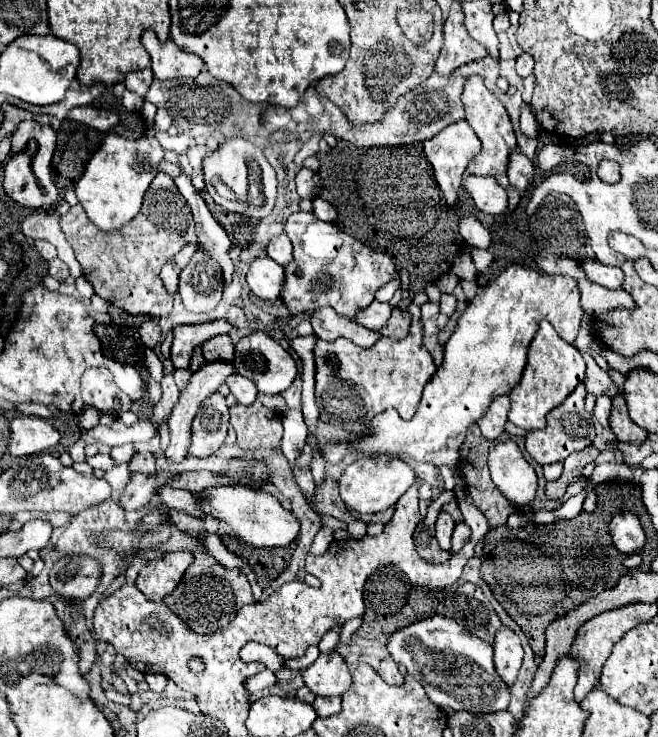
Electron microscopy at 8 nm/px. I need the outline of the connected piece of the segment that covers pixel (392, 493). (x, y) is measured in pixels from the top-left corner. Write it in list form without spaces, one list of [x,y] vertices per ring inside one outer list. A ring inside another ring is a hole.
[[[368,457],[356,459],[352,465],[346,467],[342,473],[338,485],[340,495],[348,509],[354,509],[356,513],[382,513],[396,505],[396,501],[414,485],[416,475],[408,463],[402,459],[398,461],[370,461]]]

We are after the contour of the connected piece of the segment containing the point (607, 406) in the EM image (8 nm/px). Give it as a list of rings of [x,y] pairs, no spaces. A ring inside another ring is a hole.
[[[602,395],[596,399],[596,409],[594,409],[594,415],[598,419],[598,423],[604,427],[604,429],[610,429],[610,423],[608,423],[608,417],[610,417],[610,411],[612,411],[612,399]]]

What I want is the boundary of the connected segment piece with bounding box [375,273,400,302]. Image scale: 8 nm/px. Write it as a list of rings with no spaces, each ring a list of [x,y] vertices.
[[[397,273],[395,278],[386,283],[375,293],[375,299],[382,302],[389,302],[394,296],[394,293],[396,293],[396,290],[398,290],[399,288],[400,279],[399,274]]]

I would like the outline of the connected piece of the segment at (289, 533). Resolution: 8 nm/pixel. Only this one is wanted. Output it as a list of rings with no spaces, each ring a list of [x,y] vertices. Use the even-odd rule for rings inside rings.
[[[234,485],[210,487],[204,489],[204,493],[210,495],[210,503],[202,509],[218,517],[220,521],[226,521],[234,529],[234,535],[250,547],[286,547],[300,535],[300,519],[292,511],[284,509],[280,501],[268,493]]]

